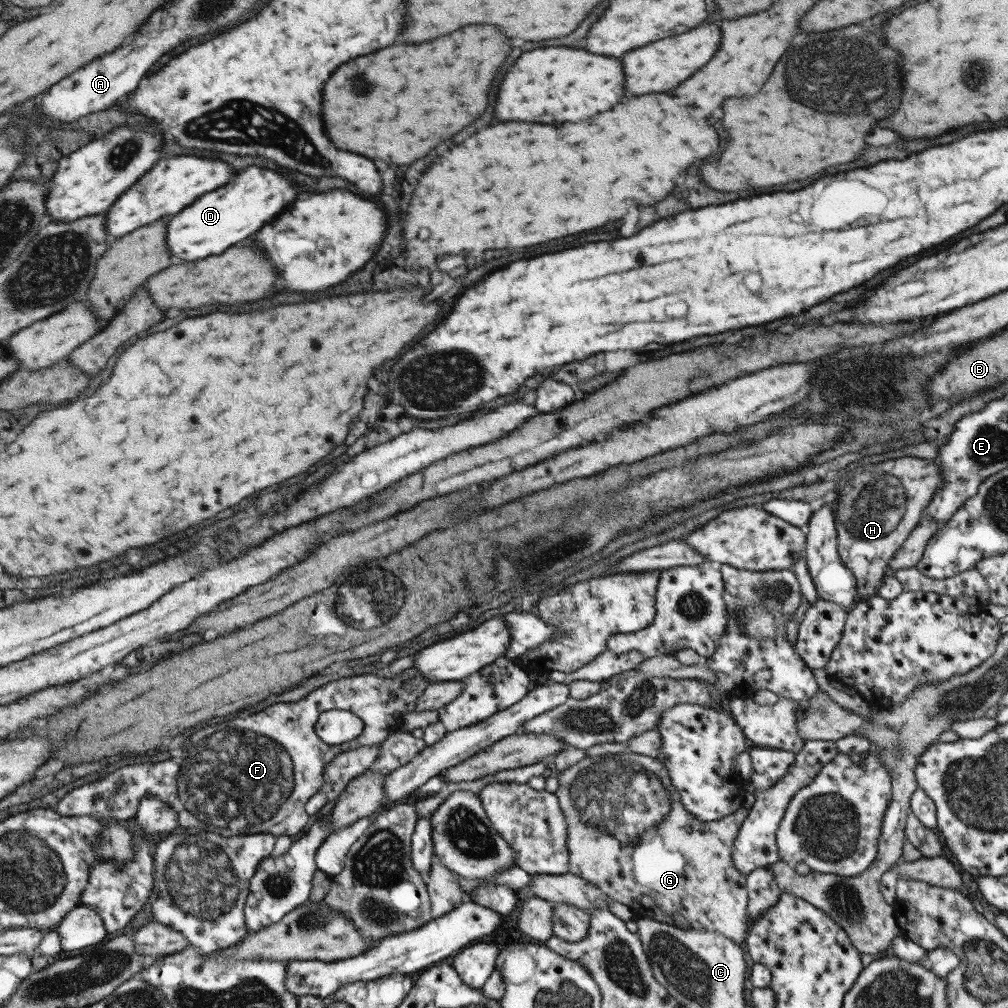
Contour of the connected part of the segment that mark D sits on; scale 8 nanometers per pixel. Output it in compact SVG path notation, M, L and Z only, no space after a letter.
M249 166L247 170L235 174L225 186L213 192L205 192L205 196L199 196L193 204L171 216L166 234L167 250L183 262L221 254L227 246L247 238L267 222L271 222L285 206L295 200L295 196L297 188L287 174Z

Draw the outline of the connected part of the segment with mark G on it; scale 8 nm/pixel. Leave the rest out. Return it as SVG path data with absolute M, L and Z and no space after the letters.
M627 750L612 756L585 756L555 775L559 784L554 795L565 820L569 873L630 908L634 919L647 918L683 930L710 930L738 945L743 943L749 927L746 876L735 870L731 850L748 809L742 806L731 815L709 823L697 821L676 798L678 794L667 771L656 757Z

